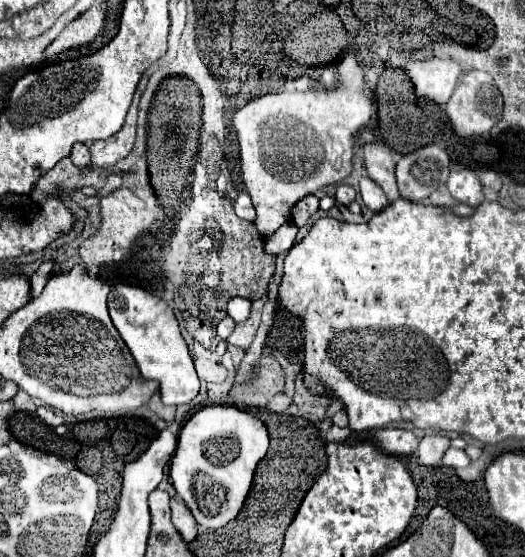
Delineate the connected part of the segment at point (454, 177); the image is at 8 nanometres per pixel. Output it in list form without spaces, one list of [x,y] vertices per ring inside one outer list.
[[[470,168],[452,172],[448,178],[448,190],[458,202],[464,202],[470,206],[478,206],[480,202],[484,202],[482,184],[480,184],[478,176],[474,174],[474,170],[470,170]]]

